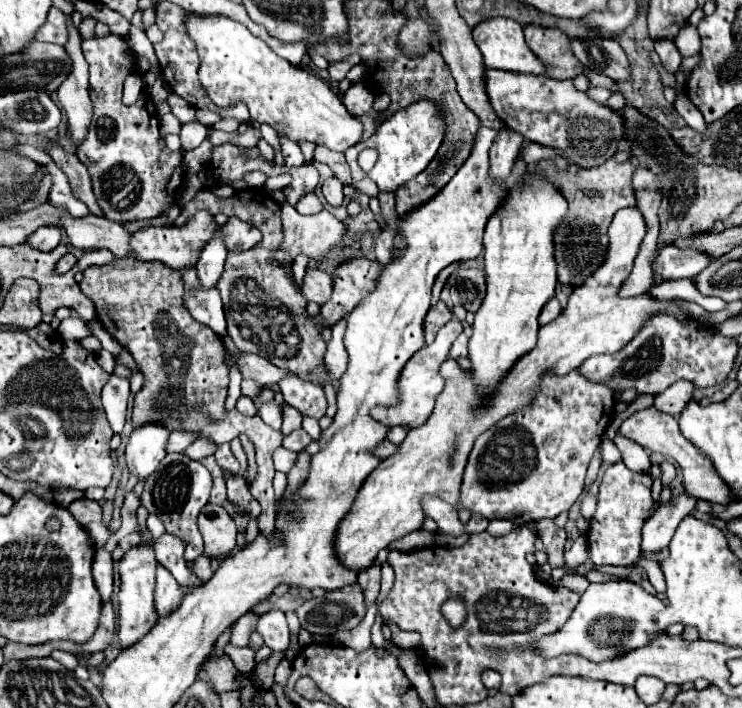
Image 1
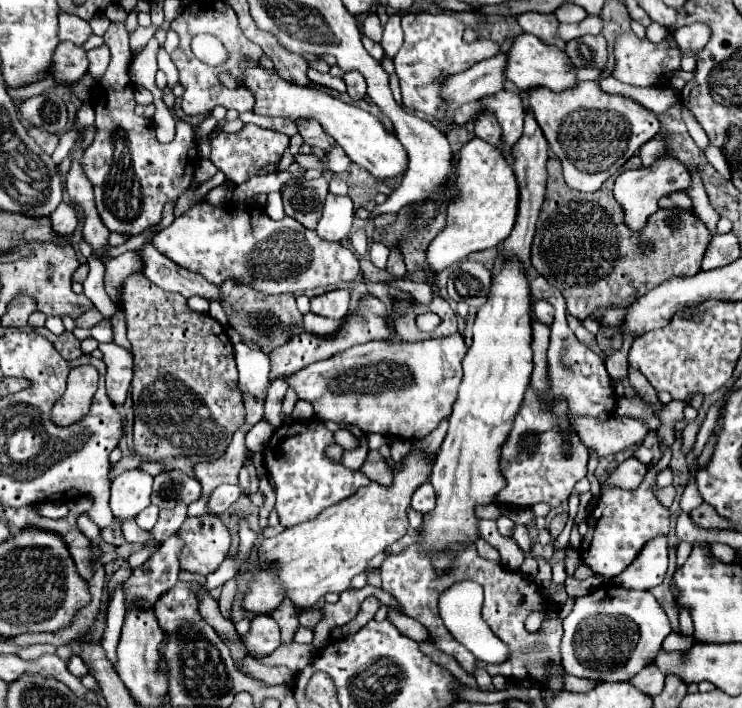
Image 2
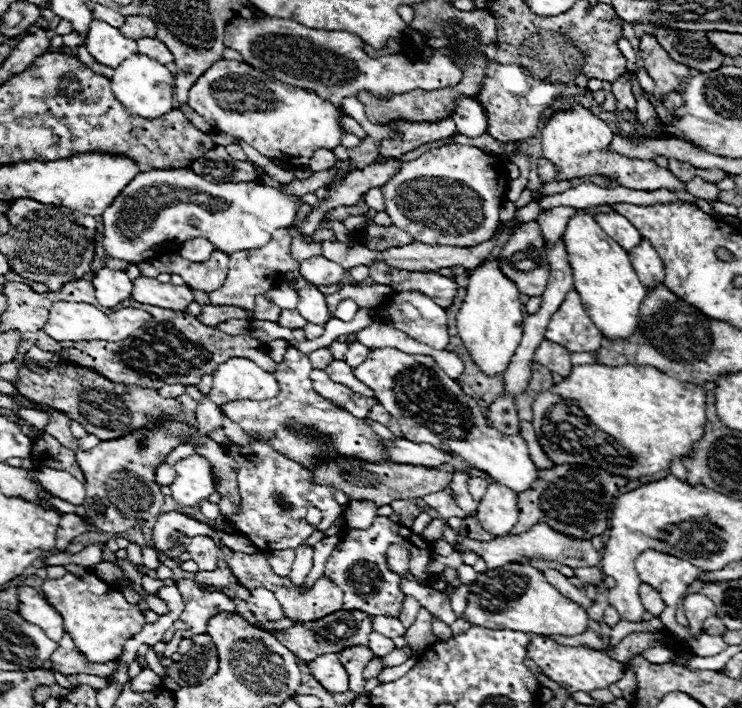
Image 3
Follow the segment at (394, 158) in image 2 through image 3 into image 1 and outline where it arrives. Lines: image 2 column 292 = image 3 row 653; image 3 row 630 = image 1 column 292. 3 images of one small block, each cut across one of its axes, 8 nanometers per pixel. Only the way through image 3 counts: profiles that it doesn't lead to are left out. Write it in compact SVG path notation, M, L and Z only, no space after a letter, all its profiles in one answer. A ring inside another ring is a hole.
M202 14L186 18L186 26L202 58L200 82L216 106L228 108L242 100L248 104L254 122L266 122L278 134L286 134L296 142L310 140L336 152L346 152L360 142L364 132L360 118L354 118L346 110L330 86L308 70L292 66L288 60L276 56L260 38L252 36L246 26L226 16Z

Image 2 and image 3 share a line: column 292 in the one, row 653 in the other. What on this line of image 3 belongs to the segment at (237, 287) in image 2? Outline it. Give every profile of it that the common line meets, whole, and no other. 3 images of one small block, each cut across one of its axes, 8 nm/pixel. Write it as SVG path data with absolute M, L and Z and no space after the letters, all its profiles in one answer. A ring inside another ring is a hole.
M342 610L334 612L332 616L324 616L322 620L316 622L296 622L292 628L278 632L278 640L286 644L302 662L314 660L314 656L322 654L336 654L342 648L350 648L354 644L368 644L368 634L372 632L372 618L368 612L362 610Z

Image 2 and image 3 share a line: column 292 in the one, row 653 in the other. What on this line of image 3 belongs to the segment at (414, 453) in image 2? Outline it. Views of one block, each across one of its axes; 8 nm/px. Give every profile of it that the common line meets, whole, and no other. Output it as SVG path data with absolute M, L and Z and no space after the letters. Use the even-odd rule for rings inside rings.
M532 636L526 648L526 656L534 660L550 680L560 684L568 692L590 692L598 688L608 688L612 682L618 682L624 676L624 664L616 662L608 654L586 646L562 646L546 636Z

